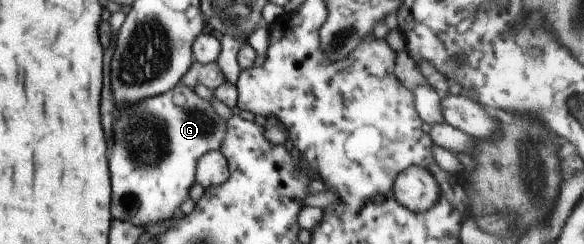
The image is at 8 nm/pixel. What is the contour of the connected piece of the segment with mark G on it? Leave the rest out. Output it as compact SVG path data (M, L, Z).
M174 86L171 90L141 100L129 106L129 146L127 146L127 108L117 112L113 124L113 142L109 140L109 170L111 170L111 214L117 220L130 222L136 227L157 224L173 218L181 204L190 196L191 187L196 181L196 166L206 152L217 150L225 138L226 122L213 109L211 103L203 100L188 86Z

